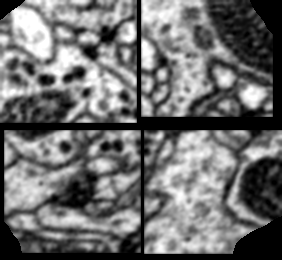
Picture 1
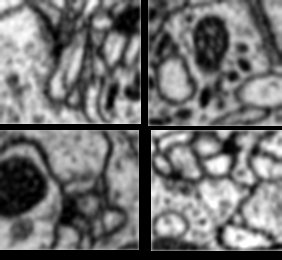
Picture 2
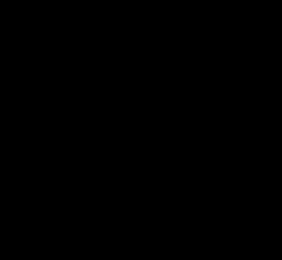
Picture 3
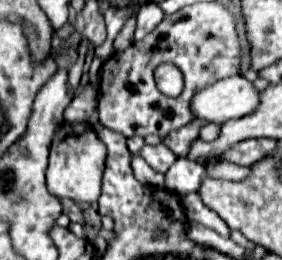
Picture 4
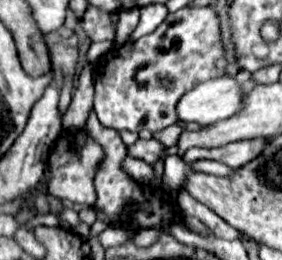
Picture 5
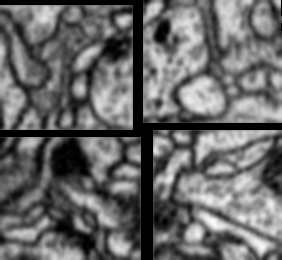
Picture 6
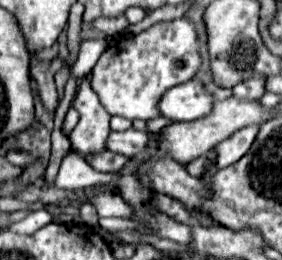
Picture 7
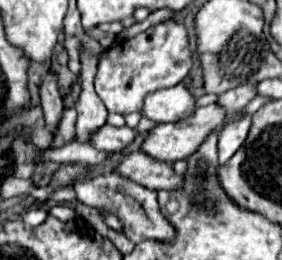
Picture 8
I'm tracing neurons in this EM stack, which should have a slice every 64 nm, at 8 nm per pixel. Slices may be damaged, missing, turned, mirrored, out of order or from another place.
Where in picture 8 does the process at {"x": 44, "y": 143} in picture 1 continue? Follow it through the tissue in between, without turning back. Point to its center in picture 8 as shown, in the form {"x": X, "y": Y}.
{"x": 132, "y": 69}

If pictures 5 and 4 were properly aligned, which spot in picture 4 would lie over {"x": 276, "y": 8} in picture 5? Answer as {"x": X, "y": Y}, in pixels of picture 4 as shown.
{"x": 277, "y": 8}

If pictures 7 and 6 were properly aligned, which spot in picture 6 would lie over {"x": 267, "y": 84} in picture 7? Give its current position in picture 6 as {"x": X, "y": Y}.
{"x": 264, "y": 84}

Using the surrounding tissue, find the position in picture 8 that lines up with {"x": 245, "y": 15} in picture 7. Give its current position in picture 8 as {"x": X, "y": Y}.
{"x": 249, "y": 16}

